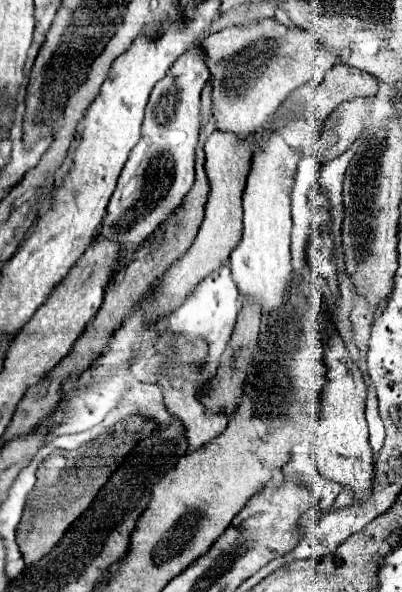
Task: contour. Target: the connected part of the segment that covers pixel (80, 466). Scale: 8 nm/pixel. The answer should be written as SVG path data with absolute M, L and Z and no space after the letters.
M134 415L132 419L128 419L126 429L124 425L118 425L114 429L114 445L112 431L108 431L76 451L54 453L41 464L36 473L36 484L26 499L26 507L16 531L16 543L26 565L38 563L54 549L64 531L76 521L76 517L80 517L80 513L84 513L84 509L88 509L88 505L92 503L104 481L108 481L120 459L138 443L138 439L150 435L154 427L156 425L148 417Z

